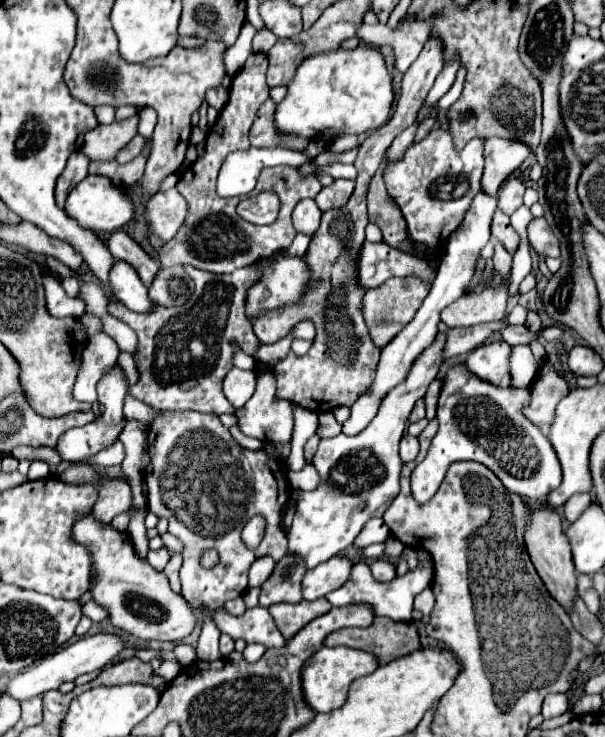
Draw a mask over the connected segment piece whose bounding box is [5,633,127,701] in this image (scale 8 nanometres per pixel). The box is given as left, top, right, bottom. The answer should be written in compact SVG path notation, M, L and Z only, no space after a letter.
M97 633L97 635L81 637L75 643L65 645L57 653L47 655L45 659L29 665L29 669L25 669L23 673L15 675L11 679L11 683L9 683L9 687L7 687L5 693L9 693L11 697L15 697L17 701L31 699L35 695L41 695L41 693L47 693L51 689L57 689L65 681L75 681L83 673L105 669L107 665L111 665L121 655L123 649L127 649L127 641L123 639L121 633Z

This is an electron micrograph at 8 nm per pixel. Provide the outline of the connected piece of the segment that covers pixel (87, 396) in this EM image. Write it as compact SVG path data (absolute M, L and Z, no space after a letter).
M97 331L93 335L83 351L83 363L81 363L81 373L77 375L75 383L75 399L77 401L87 401L93 403L97 399L97 383L105 373L109 373L117 365L117 343L107 337L103 331Z

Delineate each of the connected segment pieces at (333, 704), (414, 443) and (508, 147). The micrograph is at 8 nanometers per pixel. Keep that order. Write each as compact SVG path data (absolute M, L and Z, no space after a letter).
M323 647L305 663L305 669L301 673L305 681L303 685L305 699L309 701L311 709L315 709L317 713L339 709L341 705L347 703L351 683L359 677L371 675L377 667L379 667L379 661L369 651L359 651L359 649L349 649L349 647Z
M403 435L403 439L401 439L401 459L403 459L403 463L409 463L409 461L413 461L415 457L417 457L417 453L419 453L419 439L417 437L411 437L411 435Z
M487 139L485 141L485 173L483 189L489 195L497 195L499 185L527 159L529 147L519 141L505 139Z

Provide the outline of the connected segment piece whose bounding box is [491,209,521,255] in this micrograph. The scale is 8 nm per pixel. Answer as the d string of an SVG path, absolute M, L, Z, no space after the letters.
M499 209L493 215L493 223L491 223L491 235L493 239L497 239L505 249L509 249L509 253L513 255L521 243L519 233L513 229L513 225L509 223L509 217L505 213L501 213Z

